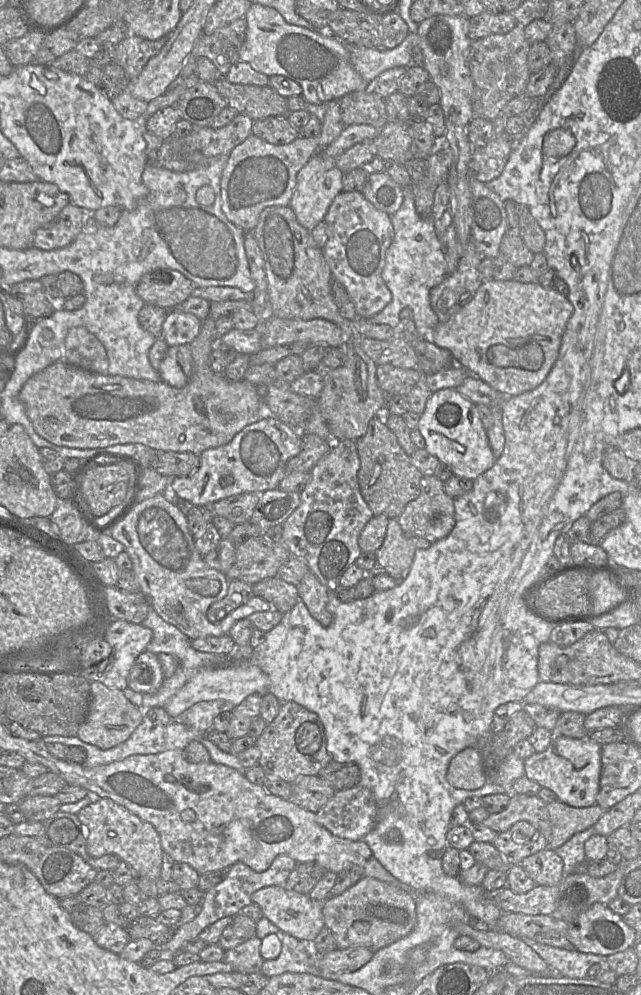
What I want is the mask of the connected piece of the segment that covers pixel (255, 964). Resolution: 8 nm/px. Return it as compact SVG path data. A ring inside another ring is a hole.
M257 936L225 951L223 961L230 964L234 972L245 975L261 972L264 959L261 956L261 939Z

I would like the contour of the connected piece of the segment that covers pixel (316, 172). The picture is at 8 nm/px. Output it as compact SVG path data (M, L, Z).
M355 124L344 128L339 137L324 149L313 155L306 165L298 172L296 188L289 206L294 211L298 222L307 230L312 231L321 222L335 197L343 191L344 174L336 165L336 159L345 150L366 139L374 139L379 129L367 124Z

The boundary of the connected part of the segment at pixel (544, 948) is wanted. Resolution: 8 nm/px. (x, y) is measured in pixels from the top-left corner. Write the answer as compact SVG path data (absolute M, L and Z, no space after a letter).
M529 938L522 940L530 946L550 969L558 975L573 979L587 978L588 969L593 964L606 961L607 957L592 953L583 953L576 949L565 950L545 944L537 943Z

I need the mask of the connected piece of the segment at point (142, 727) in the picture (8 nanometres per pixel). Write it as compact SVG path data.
M147 716L142 718L140 725L134 730L131 736L123 743L112 747L110 749L102 750L94 745L83 742L78 736L65 737L65 736L42 736L42 740L48 743L62 743L67 746L79 746L85 749L87 755L83 766L93 768L96 766L106 765L112 762L121 761L131 755L146 755L146 754L157 754L167 750L173 749L185 749L187 745L192 741L199 741L209 752L211 761L217 764L222 764L238 771L244 771L238 757L222 751L213 742L208 740L205 735L201 735L199 732L191 729L185 724L172 719L172 721L166 725L154 724Z

